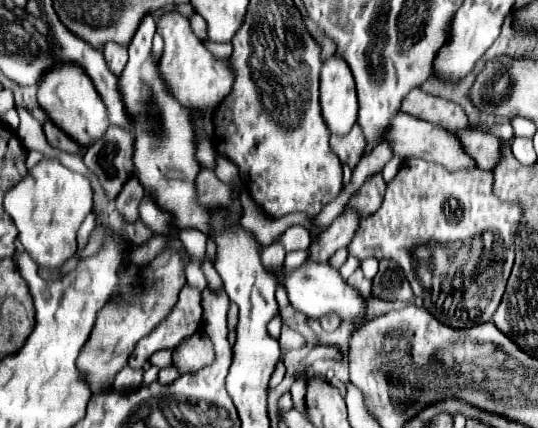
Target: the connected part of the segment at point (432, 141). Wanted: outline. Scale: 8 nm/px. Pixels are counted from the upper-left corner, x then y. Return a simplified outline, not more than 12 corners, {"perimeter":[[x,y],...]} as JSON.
{"perimeter":[[401,113],[387,139],[397,163],[419,157],[447,171],[477,167],[459,137]]}

